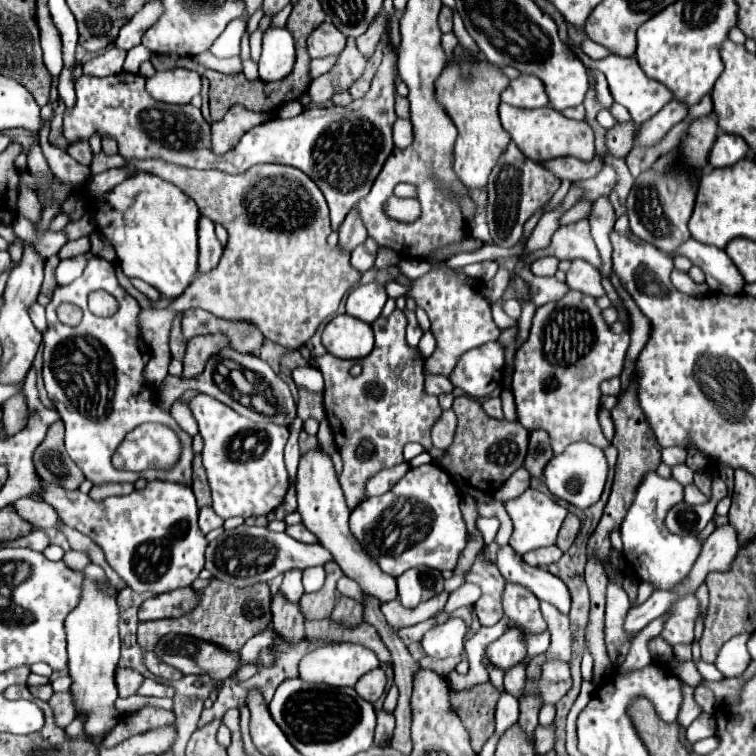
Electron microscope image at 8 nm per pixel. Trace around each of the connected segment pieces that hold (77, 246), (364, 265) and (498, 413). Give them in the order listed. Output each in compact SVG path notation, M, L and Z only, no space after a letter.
M78 238L78 240L72 240L72 242L66 242L66 246L60 248L58 252L58 258L60 260L66 260L70 256L78 256L78 254L84 254L86 248L90 248L90 240L88 238Z
M366 238L364 244L360 244L352 250L352 266L360 272L370 270L374 266L376 252L378 252L378 244L372 238Z
M490 398L490 400L484 400L482 402L482 408L484 408L484 412L488 414L488 416L492 416L492 418L504 418L502 416L502 406L500 406L500 398Z

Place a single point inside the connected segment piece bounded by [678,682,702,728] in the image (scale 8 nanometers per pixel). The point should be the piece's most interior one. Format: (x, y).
(689, 711)

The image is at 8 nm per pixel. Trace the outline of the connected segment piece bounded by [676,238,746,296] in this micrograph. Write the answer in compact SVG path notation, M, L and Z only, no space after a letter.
M690 238L684 244L680 244L676 254L690 258L694 266L700 266L704 270L710 290L714 290L714 292L718 290L718 292L730 294L730 296L744 292L746 282L724 250L700 244L694 238Z

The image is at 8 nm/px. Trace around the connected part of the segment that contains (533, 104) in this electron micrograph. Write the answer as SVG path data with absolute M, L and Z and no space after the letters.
M522 74L520 78L512 80L502 92L502 102L516 108L542 108L548 104L548 96L542 80Z

